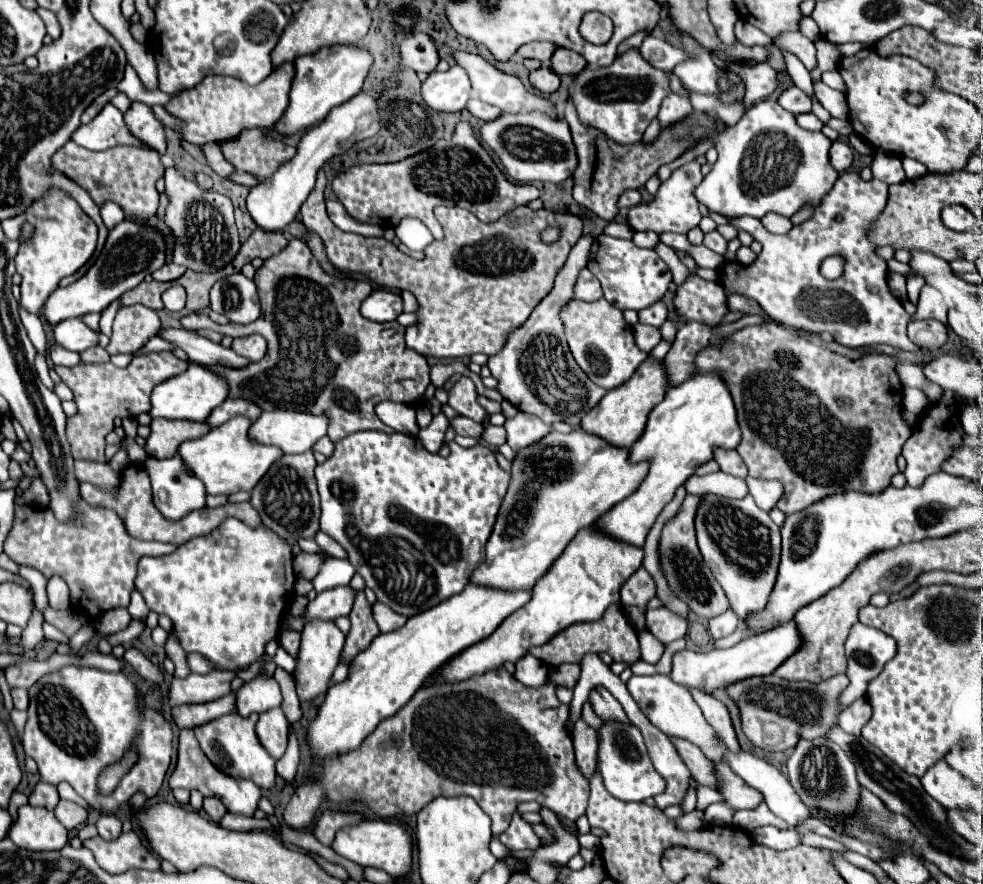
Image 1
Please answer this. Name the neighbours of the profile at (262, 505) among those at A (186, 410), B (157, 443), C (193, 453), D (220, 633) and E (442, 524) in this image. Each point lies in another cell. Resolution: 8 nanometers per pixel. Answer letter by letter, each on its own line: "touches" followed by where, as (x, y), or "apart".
A: apart
B: apart
C: touches (265, 473)
D: touches (276, 533)
E: touches (319, 496)

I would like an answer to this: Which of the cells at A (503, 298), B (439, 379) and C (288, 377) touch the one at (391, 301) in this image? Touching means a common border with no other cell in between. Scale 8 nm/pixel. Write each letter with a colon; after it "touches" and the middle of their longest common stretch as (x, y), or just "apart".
A: touches (388, 289)
B: apart
C: touches (369, 319)

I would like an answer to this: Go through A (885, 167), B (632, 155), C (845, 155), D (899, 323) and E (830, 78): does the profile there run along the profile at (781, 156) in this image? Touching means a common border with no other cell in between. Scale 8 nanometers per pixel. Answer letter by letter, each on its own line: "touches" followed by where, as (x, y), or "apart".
A: apart
B: touches (721, 133)
C: touches (830, 160)
D: touches (827, 193)
E: apart

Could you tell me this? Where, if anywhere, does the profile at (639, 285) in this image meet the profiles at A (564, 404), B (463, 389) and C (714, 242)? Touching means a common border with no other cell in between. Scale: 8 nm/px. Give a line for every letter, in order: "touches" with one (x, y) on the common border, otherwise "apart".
A: touches (589, 252)
B: apart
C: apart

